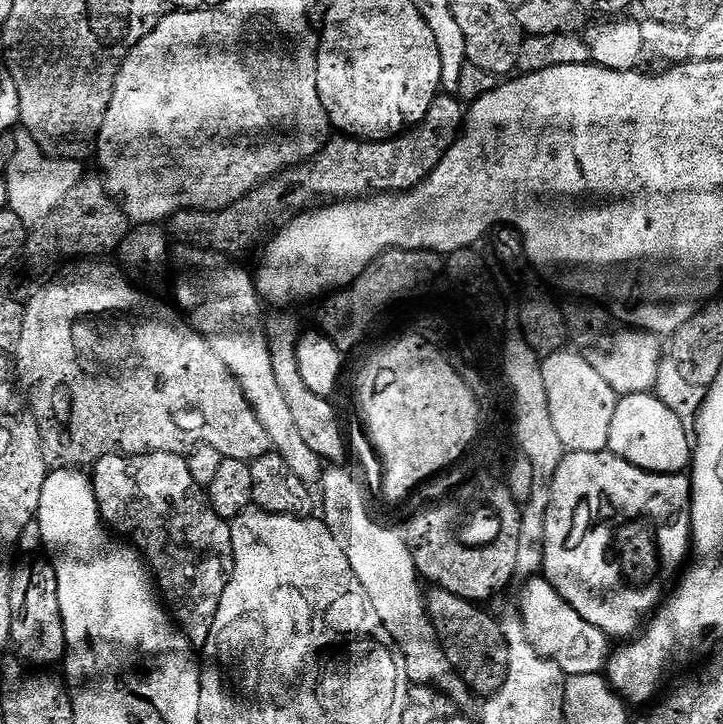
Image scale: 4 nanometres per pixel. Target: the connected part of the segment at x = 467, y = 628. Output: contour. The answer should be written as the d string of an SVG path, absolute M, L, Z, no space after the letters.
M433 587L431 591L426 596L428 616L436 627L448 661L473 693L480 695L481 692L484 698L491 696L502 686L508 673L508 640L502 634L500 620L483 612L479 603L463 600L458 594L450 594L450 590Z

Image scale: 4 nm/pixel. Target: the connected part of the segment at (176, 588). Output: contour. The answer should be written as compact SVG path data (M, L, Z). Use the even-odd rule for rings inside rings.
M179 451L111 454L95 463L90 479L101 520L139 547L158 581L163 603L188 641L193 646L207 644L210 630L214 630L218 602L222 602L222 594L232 575L232 525L212 509L207 491L194 480L187 459Z

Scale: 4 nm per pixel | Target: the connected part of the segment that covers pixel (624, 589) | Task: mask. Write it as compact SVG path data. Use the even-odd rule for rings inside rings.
M607 450L602 452L568 452L562 458L552 479L550 504L546 510L546 550L544 551L542 572L558 590L562 599L570 606L574 606L574 610L578 610L578 614L582 614L582 618L586 618L586 622L598 626L610 638L616 638L616 636L624 636L620 638L635 637L641 631L645 621L655 613L657 608L661 607L666 593L673 587L677 577L681 575L682 569L689 559L691 546L692 481L687 475L679 472L647 472Z

